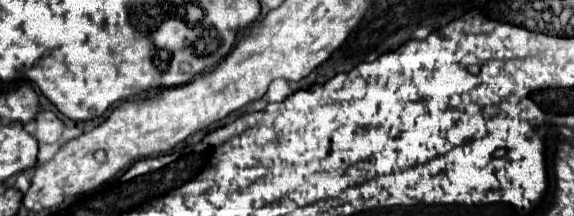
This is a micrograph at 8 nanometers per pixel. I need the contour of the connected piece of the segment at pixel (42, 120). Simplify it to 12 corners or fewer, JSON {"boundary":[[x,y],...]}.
{"boundary":[[52,111],[36,117],[36,139],[58,143],[64,123]]}

